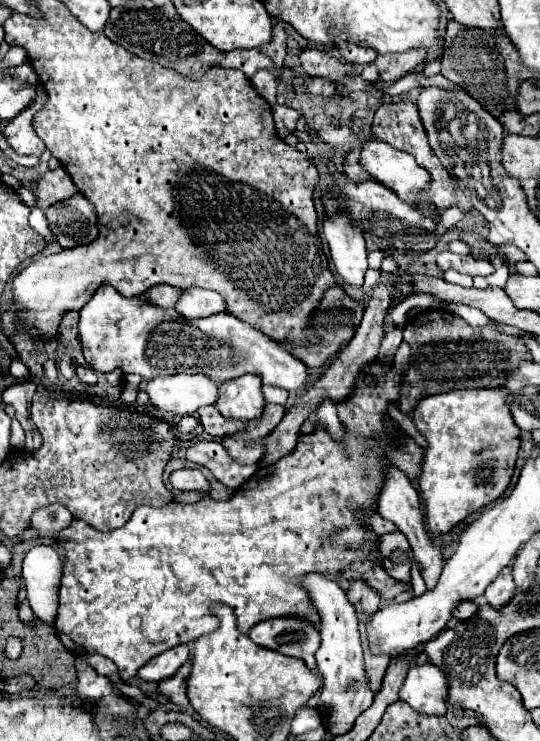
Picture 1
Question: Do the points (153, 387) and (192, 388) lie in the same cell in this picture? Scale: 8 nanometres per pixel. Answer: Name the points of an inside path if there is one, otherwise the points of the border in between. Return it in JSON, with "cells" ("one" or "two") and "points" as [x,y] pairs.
{"cells":"one","points":[[173,386]]}

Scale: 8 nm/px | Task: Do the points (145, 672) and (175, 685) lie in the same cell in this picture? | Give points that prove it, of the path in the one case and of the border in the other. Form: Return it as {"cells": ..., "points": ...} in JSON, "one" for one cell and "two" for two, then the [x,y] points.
{"cells":"two","points":[[159,683],[159,681],[165,680],[166,678],[173,676],[178,671],[178,668],[181,668],[190,658]]}

